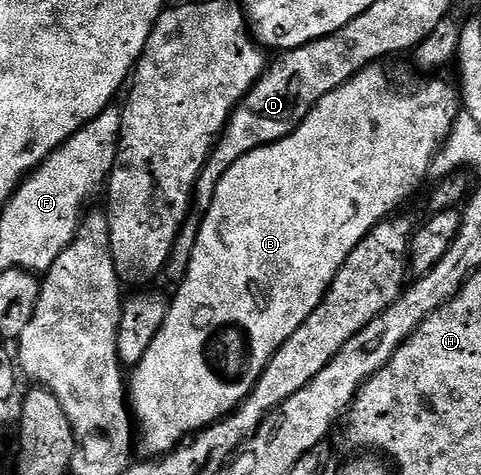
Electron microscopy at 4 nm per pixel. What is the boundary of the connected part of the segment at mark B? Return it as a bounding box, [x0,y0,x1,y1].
[127,63,459,458]

